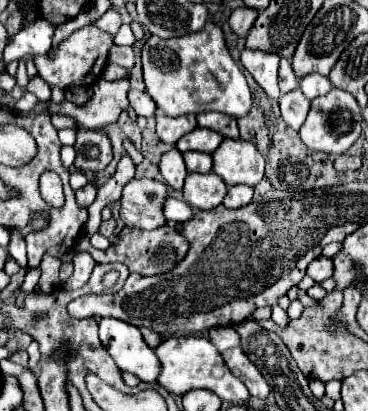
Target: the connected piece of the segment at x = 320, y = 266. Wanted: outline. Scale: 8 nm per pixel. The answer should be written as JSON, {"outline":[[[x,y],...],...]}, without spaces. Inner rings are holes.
{"outline":[[[319,256],[315,258],[309,268],[307,268],[307,274],[315,280],[315,282],[323,282],[327,278],[331,278],[333,274],[333,266],[331,266],[331,258],[325,258],[325,256]]]}

